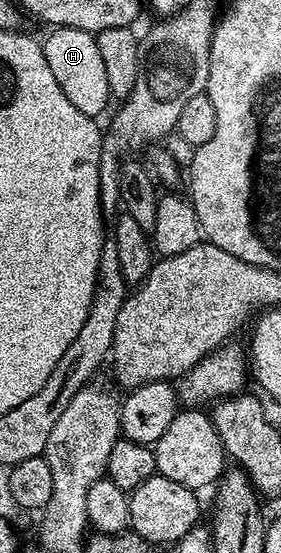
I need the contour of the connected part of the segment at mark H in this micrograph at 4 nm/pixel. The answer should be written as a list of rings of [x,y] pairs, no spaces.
[[[63,26],[54,29],[52,33],[49,39],[44,39],[43,49],[47,64],[51,64],[51,72],[55,72],[57,88],[64,101],[77,109],[81,116],[103,113],[105,105],[111,102],[111,95],[107,84],[107,71],[103,69],[96,37],[90,31],[74,26]]]

